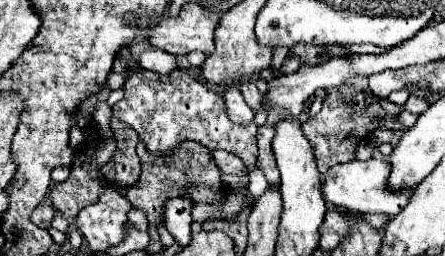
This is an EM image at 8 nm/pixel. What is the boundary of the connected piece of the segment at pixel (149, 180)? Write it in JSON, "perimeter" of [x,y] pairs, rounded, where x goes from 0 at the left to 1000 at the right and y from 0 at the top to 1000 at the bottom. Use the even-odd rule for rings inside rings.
{"perimeter":[[[418,551],[404,574],[396,574],[382,613],[369,621],[369,613],[337,605],[328,590],[324,559],[310,559],[306,590],[310,590],[310,613],[315,613],[315,637],[319,637],[319,676],[315,676],[315,699],[297,730],[288,730],[283,770],[288,770],[288,785],[297,793],[301,816],[319,816],[328,832],[337,895],[351,895],[360,832],[364,832],[364,809],[387,770],[422,754],[431,793],[467,793],[467,801],[508,785],[503,723],[499,723],[494,699],[458,699],[458,652],[454,652],[449,691],[445,691],[445,598],[458,598],[458,582],[463,574],[454,574],[449,559]]]}

